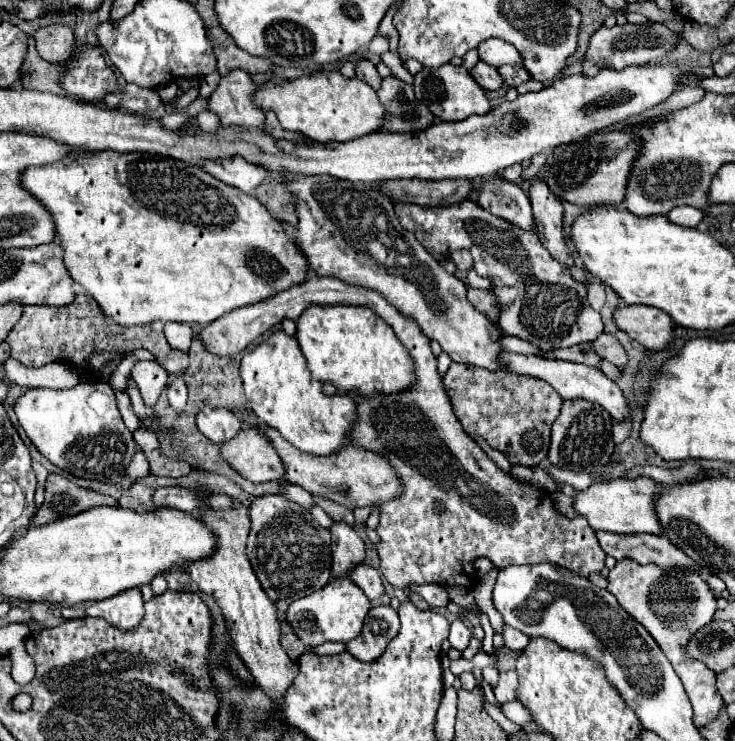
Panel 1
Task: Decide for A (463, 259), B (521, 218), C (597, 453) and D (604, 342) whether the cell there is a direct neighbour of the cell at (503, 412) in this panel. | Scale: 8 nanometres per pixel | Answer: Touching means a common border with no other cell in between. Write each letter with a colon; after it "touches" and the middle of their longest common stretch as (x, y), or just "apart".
A: apart
B: apart
C: touches (550, 431)
D: apart

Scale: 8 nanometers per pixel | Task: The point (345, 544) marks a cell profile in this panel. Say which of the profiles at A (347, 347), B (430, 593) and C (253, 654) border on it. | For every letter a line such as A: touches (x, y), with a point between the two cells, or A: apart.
A: apart
B: apart
C: apart

